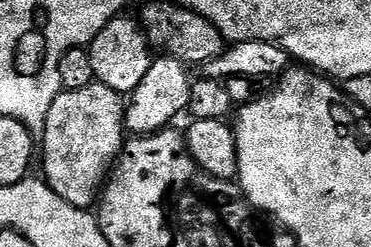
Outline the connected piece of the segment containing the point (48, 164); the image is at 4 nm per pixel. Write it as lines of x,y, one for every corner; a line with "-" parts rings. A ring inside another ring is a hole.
98,83
81,91
64,89
53,99
41,134
42,180
65,203
90,210
119,159
124,140
125,101
120,93

